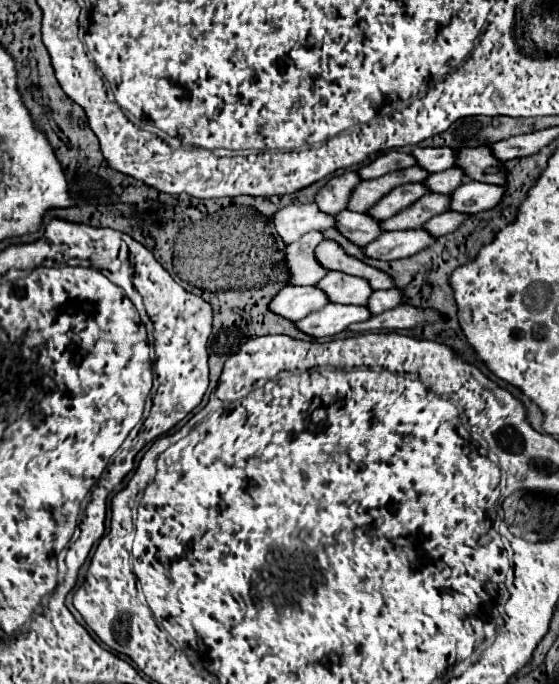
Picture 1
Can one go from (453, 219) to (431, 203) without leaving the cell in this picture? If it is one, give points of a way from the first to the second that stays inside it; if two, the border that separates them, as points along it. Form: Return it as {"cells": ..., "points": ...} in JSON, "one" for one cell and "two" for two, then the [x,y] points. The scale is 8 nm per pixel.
{"cells":"two","points":[[422,227],[428,220],[431,220],[434,216],[442,214],[442,212],[447,212],[447,209]]}

